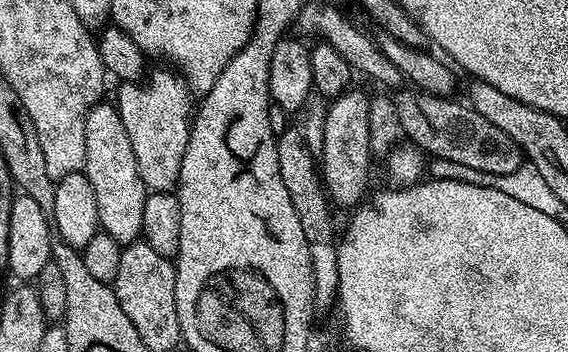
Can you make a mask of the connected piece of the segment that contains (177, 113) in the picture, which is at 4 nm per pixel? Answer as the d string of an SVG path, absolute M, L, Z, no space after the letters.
M163 69L167 70L151 70L142 81L122 83L117 105L121 124L125 124L125 132L129 132L129 144L133 144L133 156L137 156L137 172L141 172L141 180L148 191L169 194L178 187L185 144L189 144L193 94L174 69Z

